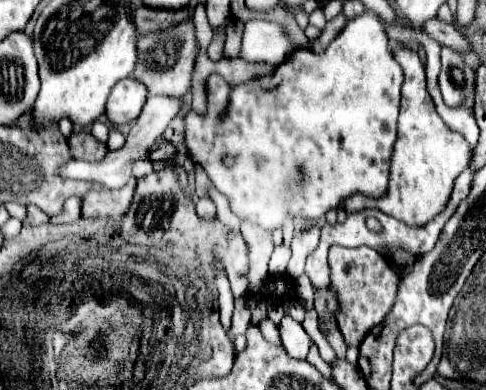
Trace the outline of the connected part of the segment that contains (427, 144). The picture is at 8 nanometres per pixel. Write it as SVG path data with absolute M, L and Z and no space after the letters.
M404 49L398 51L394 57L404 71L404 83L398 119L398 139L394 143L394 161L390 167L390 191L382 199L366 199L364 195L354 195L350 199L344 199L342 207L348 215L364 209L380 209L386 215L406 223L408 227L424 227L438 213L444 211L452 193L454 179L470 161L470 147L466 139L462 141L458 133L450 131L436 113L432 97L426 91L424 65L418 53Z

